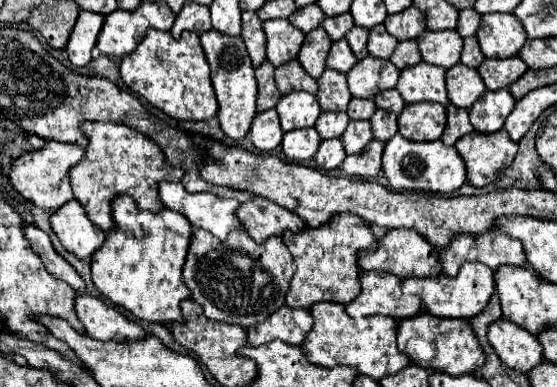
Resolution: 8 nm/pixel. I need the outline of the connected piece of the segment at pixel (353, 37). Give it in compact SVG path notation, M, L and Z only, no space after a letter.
M353 27L345 39L349 41L351 45L351 51L355 53L357 59L365 59L369 53L367 53L367 37L369 37L369 31L363 29L363 27Z

